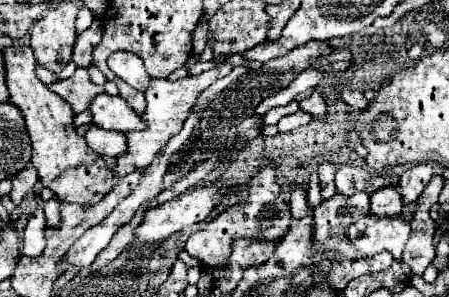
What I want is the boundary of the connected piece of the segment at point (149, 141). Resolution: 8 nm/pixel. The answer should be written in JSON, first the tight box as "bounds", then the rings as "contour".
{"bounds":[114,63,232,179],"contour":[[[222,63],[222,65],[212,67],[210,71],[204,71],[200,75],[188,75],[188,77],[178,79],[178,81],[152,79],[148,89],[144,91],[148,107],[146,107],[142,117],[148,123],[148,127],[144,131],[130,131],[130,133],[126,133],[126,137],[128,137],[128,155],[122,155],[120,159],[116,159],[116,167],[114,167],[116,177],[122,179],[124,175],[128,175],[132,171],[146,169],[152,163],[152,159],[156,157],[156,153],[168,143],[168,139],[182,129],[184,121],[188,119],[188,113],[196,107],[196,99],[200,97],[200,93],[204,89],[208,89],[216,79],[228,75],[230,71],[232,71],[232,65],[230,63]]]}

